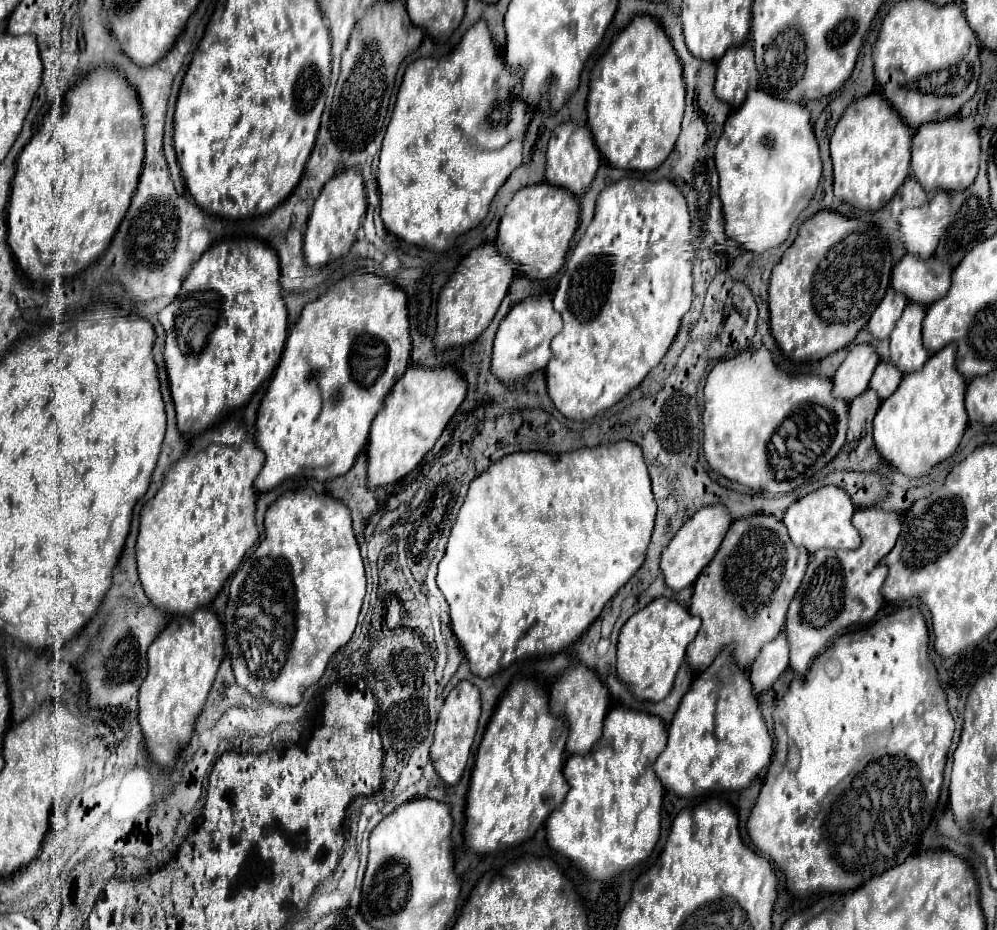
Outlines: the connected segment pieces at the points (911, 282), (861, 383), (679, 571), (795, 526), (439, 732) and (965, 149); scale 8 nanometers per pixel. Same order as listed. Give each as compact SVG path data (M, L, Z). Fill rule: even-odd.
M907 253L893 269L893 277L891 277L891 287L897 293L903 293L909 297L909 301L913 303L921 303L921 305L931 305L937 299L941 299L951 285L951 265L945 261L939 261L937 257L929 257L929 259L921 259L913 253Z
M855 345L833 377L833 395L845 401L859 397L871 381L879 355L871 345Z
M717 503L717 505L709 505L705 509L699 509L671 539L671 543L663 549L661 555L661 573L665 577L665 585L671 591L681 591L685 587L691 587L695 583L695 579L701 575L701 571L705 569L705 565L709 565L709 561L713 559L713 555L717 553L727 529L731 525L731 517L725 505Z
M821 487L803 499L795 501L783 517L783 523L789 531L789 537L793 545L805 547L809 553L815 553L819 549L837 549L837 551L849 551L857 549L861 545L861 537L857 529L851 523L851 517L855 513L855 505L851 497L839 489L839 487Z
M461 681L445 699L443 709L439 711L439 719L437 719L437 727L435 727L435 739L431 745L431 761L435 771L439 773L439 777L447 783L447 785L457 785L473 739L475 739L475 731L477 731L477 721L479 721L479 713L481 713L481 701L479 701L479 689L475 685L471 685L469 681Z
M949 117L949 121L935 121L917 129L913 137L911 171L927 191L963 191L977 177L979 157L981 145L973 117Z

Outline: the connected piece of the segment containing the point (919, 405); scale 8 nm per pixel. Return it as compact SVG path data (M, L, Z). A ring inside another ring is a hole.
M947 345L931 355L923 369L903 375L897 391L881 403L873 419L877 451L907 477L925 475L933 465L951 457L967 427L967 383L955 367L955 351L957 345Z

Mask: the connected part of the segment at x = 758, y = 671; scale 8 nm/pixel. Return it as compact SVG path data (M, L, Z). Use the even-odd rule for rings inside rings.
M781 633L777 639L773 639L761 649L759 657L751 665L753 691L761 693L767 687L771 687L787 667L789 667L789 643L785 633Z

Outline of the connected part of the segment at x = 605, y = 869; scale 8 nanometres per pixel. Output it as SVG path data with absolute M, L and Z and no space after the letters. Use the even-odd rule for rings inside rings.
M615 707L605 717L603 735L595 749L586 755L571 755L567 759L563 775L571 789L565 801L547 819L547 841L591 879L611 879L651 855L659 839L659 813L663 801L663 785L653 773L653 761L663 753L665 741L667 727L659 717L627 707Z

